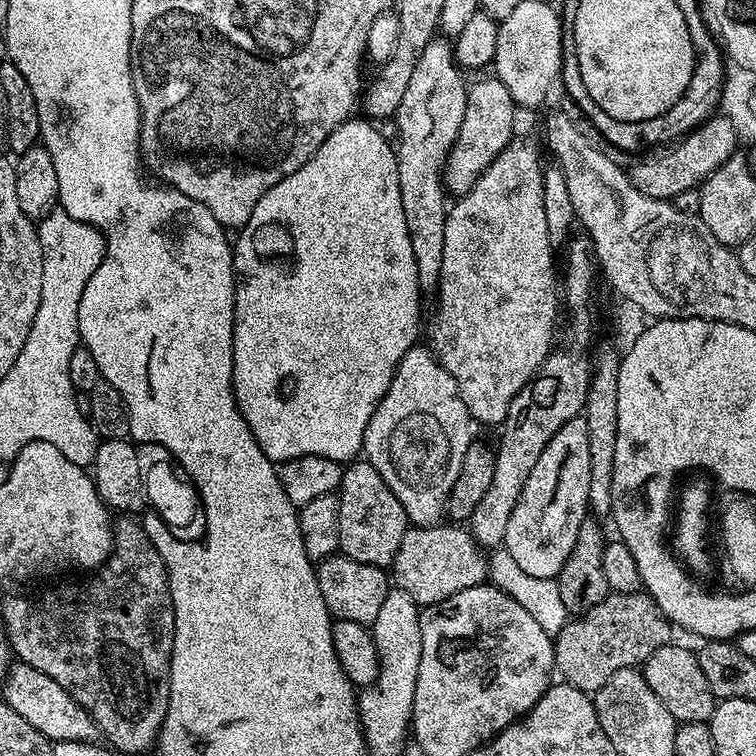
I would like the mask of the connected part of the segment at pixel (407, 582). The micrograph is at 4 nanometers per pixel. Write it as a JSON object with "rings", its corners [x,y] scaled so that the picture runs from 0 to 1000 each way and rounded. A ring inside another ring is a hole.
{"rings":[[[593,690],[570,696],[540,696],[516,747],[516,762],[522,776],[528,782],[542,786],[542,791],[550,800],[565,802],[582,798],[597,787],[606,786],[607,782],[639,774],[646,767],[646,735],[618,697],[599,696]]]}

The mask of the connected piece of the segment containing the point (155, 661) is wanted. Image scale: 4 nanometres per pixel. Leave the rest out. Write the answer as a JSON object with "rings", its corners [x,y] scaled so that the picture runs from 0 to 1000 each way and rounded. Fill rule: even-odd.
{"rings":[[[175,685],[152,689],[143,745],[123,761],[128,762],[112,778],[82,784],[70,804],[63,799],[41,799],[32,788],[16,788],[5,799],[3,825],[20,872],[45,881],[45,886],[56,886],[61,897],[71,897],[71,902],[124,950],[131,972],[139,974],[136,978],[155,996],[190,995],[205,985],[212,972],[222,938],[222,890],[233,837],[222,753],[189,697],[169,687]]]}

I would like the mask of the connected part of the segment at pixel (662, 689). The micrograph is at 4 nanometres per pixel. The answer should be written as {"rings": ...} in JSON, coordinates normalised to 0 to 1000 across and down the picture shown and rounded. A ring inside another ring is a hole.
{"rings":[[[894,851],[870,854],[870,860],[852,873],[852,901],[865,918],[870,918],[870,929],[876,929],[876,934],[881,934],[881,939],[886,939],[889,948],[899,958],[935,955],[942,951],[948,923],[939,913],[939,902],[934,902],[934,892],[929,892],[929,881],[923,881],[921,862]]]}

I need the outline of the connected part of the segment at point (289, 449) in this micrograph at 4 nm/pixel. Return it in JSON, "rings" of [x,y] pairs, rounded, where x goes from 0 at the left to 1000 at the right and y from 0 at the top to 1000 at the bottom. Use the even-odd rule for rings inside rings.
{"rings":[[[462,156],[455,163],[439,173],[437,183],[431,183],[431,188],[426,188],[426,193],[421,193],[421,198],[405,216],[394,225],[389,225],[389,230],[384,230],[378,235],[373,235],[373,241],[368,241],[360,247],[352,258],[333,275],[333,282],[323,300],[316,303],[313,315],[310,317],[310,332],[307,335],[307,358],[312,366],[312,409],[310,410],[310,484],[307,485],[307,520],[312,522],[312,538],[316,540],[320,553],[325,553],[325,558],[331,563],[331,569],[336,574],[336,579],[341,585],[341,590],[354,604],[362,611],[374,611],[377,608],[388,608],[389,606],[399,606],[401,603],[425,603],[426,606],[437,606],[451,611],[470,610],[478,602],[481,590],[481,575],[484,574],[484,563],[489,558],[489,553],[495,548],[495,542],[500,537],[500,532],[505,532],[505,526],[511,521],[511,516],[516,511],[516,505],[521,500],[525,484],[532,479],[532,474],[537,468],[537,463],[552,459],[554,447],[558,444],[558,429],[556,434],[556,394],[558,385],[554,378],[553,352],[549,351],[546,327],[542,325],[542,312],[538,310],[536,284],[532,280],[530,253],[528,251],[528,214],[525,212],[525,197],[501,175],[499,165],[487,156]]]}

